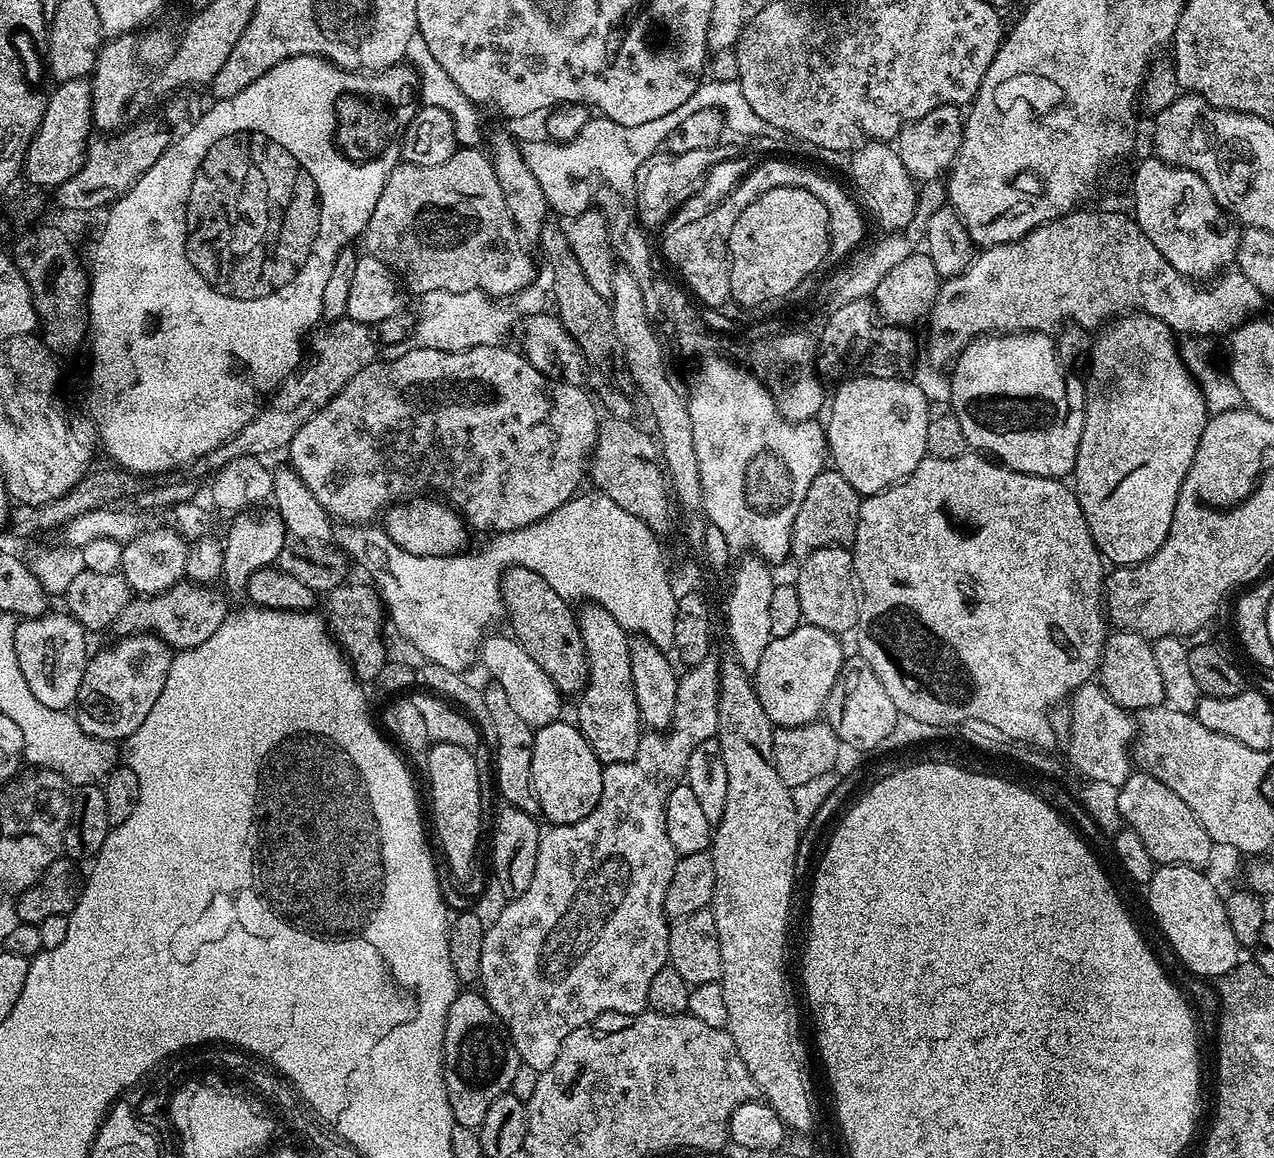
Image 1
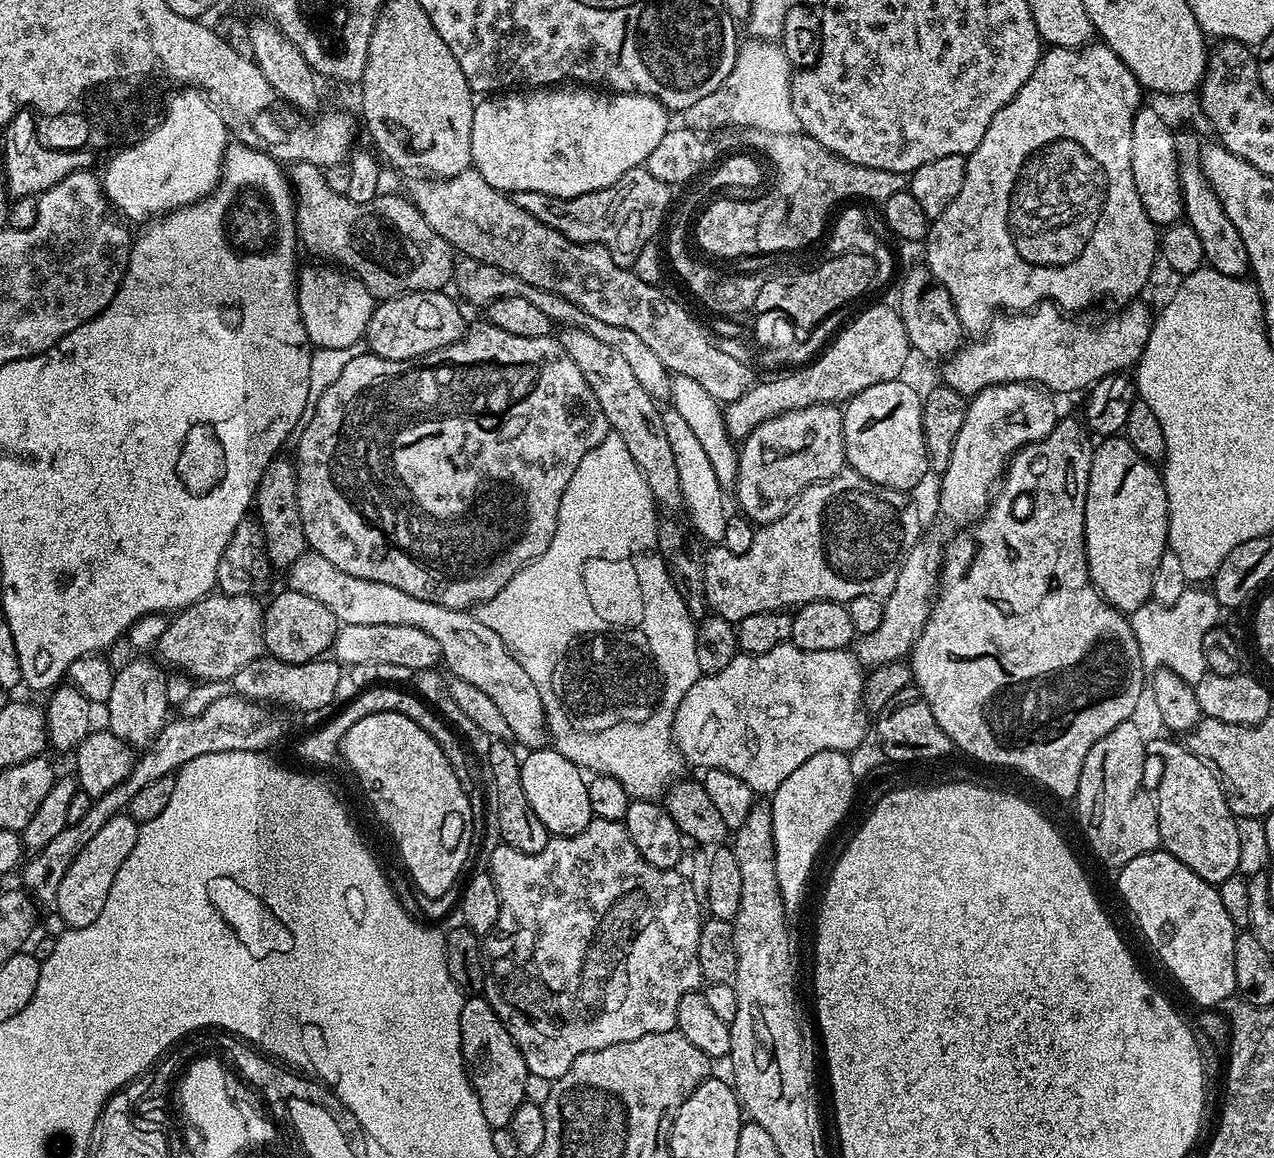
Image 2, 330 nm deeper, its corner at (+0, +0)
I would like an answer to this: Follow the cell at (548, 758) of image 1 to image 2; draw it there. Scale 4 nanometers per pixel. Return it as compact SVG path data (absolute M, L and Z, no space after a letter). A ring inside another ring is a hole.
M541 746L527 755L520 761L522 790L526 790L526 802L530 802L530 810L538 814L538 822L542 822L552 836L573 836L586 830L594 817L585 773L551 746Z

